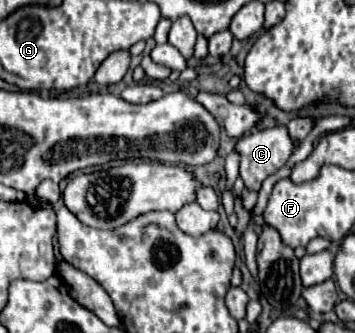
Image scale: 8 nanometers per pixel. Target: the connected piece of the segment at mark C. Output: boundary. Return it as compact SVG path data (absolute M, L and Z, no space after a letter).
M275 125L241 137L235 149L241 153L239 175L245 187L249 191L259 191L261 183L287 163L297 145L291 135L287 135L285 125Z

